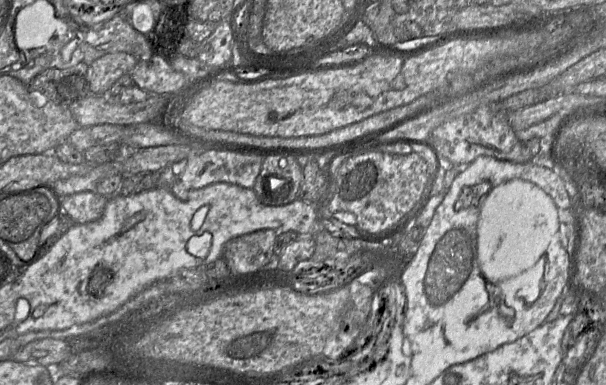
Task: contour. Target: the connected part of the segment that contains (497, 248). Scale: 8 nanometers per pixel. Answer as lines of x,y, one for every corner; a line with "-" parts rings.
512,179
502,183
492,189
486,195
479,195
480,214
477,222
477,257
478,265
483,276
491,283
499,283
509,278
515,277
524,271
532,268
545,253
551,239
559,231
558,210
553,199
537,185
522,179

